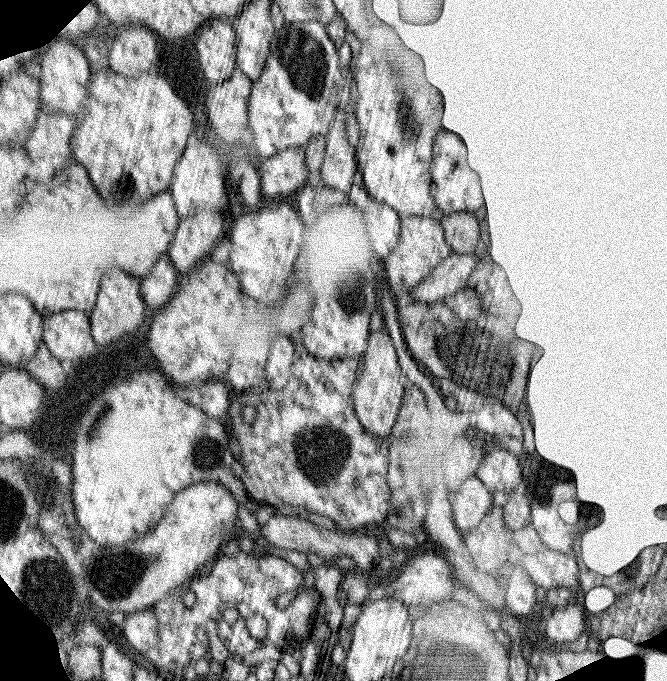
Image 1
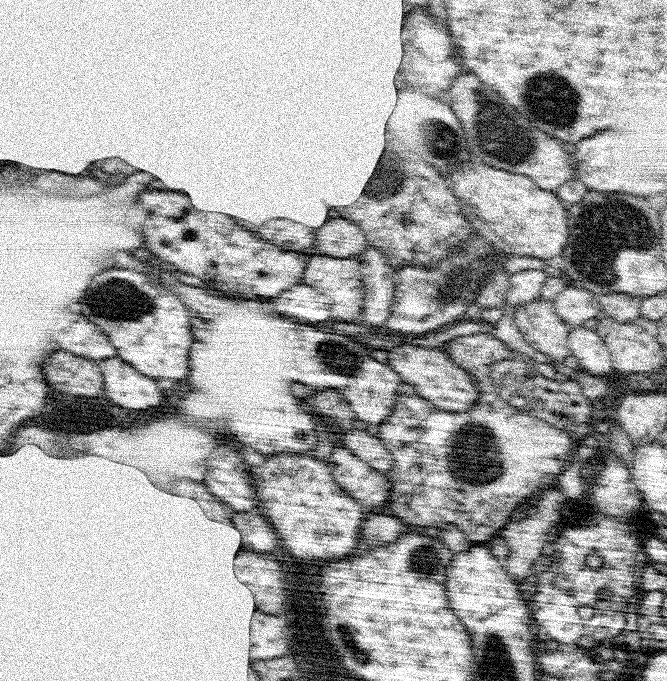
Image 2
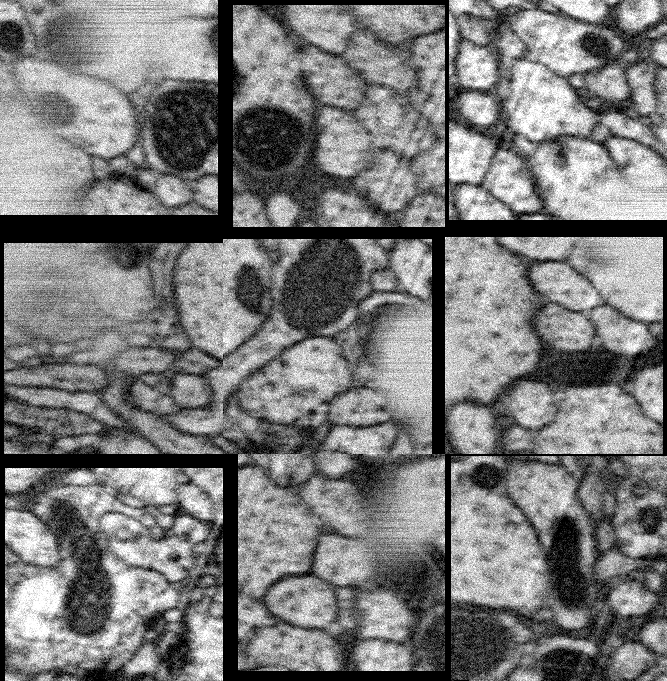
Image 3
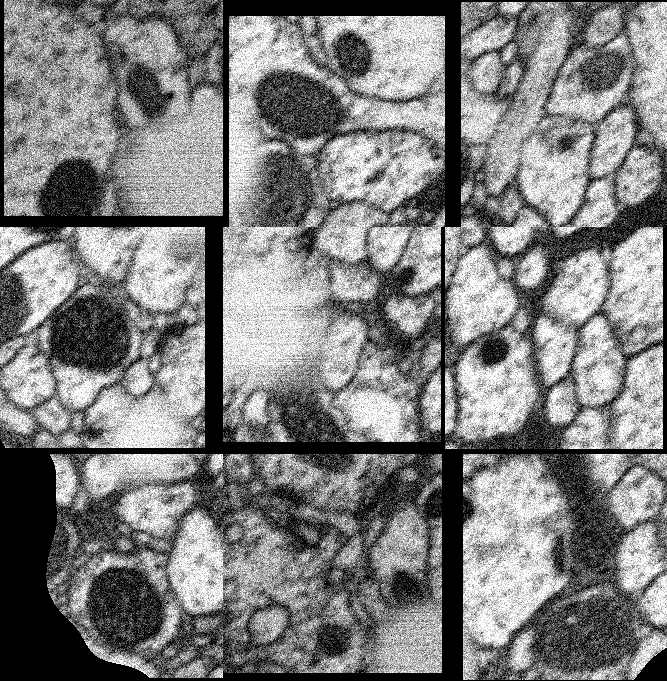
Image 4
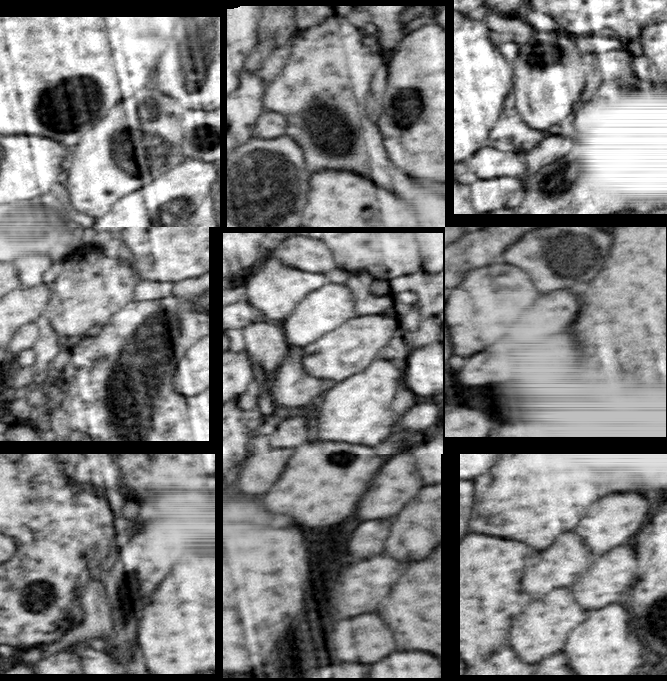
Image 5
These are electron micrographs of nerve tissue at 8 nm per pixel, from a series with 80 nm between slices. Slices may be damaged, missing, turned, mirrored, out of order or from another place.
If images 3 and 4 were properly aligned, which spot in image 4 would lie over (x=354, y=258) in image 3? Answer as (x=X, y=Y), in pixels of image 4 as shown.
(x=255, y=106)

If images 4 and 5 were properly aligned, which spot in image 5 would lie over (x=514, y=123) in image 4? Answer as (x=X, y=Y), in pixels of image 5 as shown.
(x=474, y=250)

